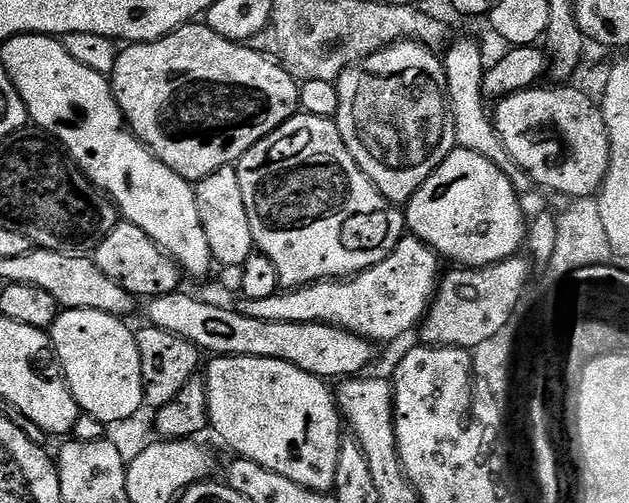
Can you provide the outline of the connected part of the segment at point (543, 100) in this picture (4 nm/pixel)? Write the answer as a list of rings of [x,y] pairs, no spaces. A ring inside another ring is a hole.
[[[534,87],[524,89],[518,93],[512,93],[509,97],[500,98],[495,105],[495,124],[497,126],[497,134],[503,139],[503,143],[507,147],[507,151],[511,155],[511,159],[515,159],[515,163],[519,163],[519,167],[523,167],[528,173],[529,178],[538,186],[541,185],[545,189],[554,189],[557,193],[562,193],[565,197],[573,197],[571,199],[589,199],[594,195],[600,194],[601,185],[605,181],[605,176],[609,171],[609,160],[611,159],[611,143],[609,142],[609,132],[605,126],[605,116],[601,114],[600,104],[596,100],[593,101],[581,89],[565,89],[569,87],[553,87],[557,89],[541,89],[542,87]]]

